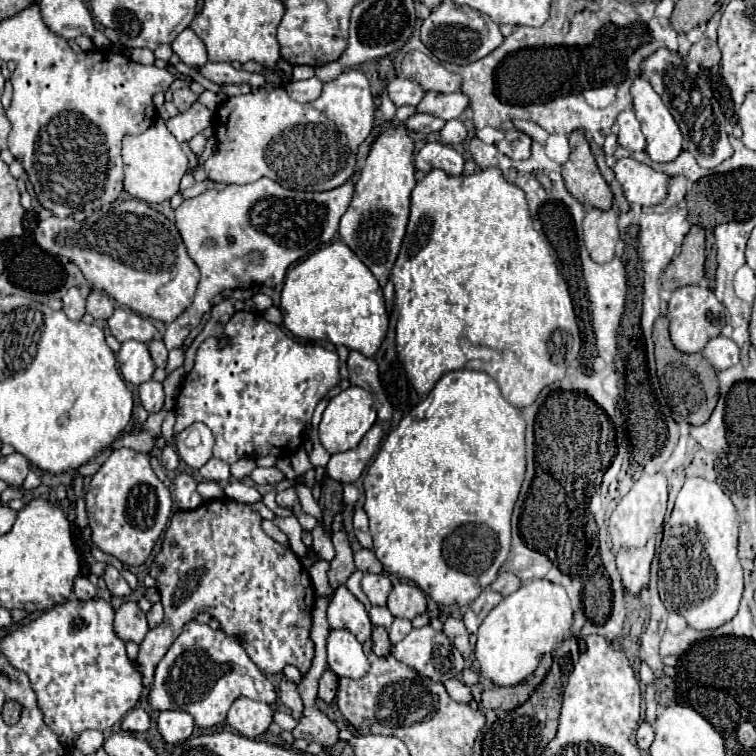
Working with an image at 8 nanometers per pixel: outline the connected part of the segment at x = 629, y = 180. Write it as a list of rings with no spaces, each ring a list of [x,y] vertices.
[[[620,158],[612,170],[630,204],[656,206],[666,198],[666,174],[656,172],[634,158]]]

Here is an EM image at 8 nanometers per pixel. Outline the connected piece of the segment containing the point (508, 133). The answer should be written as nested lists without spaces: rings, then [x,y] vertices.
[[[504,130],[504,138],[496,142],[496,148],[512,160],[524,160],[530,156],[532,138],[518,130]]]

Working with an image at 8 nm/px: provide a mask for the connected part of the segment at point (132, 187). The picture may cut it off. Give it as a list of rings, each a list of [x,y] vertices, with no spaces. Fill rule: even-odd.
[[[162,120],[150,126],[144,134],[126,136],[122,142],[124,158],[124,190],[148,204],[160,204],[170,200],[180,190],[180,180],[188,170],[188,156],[182,152],[176,138],[168,132]]]

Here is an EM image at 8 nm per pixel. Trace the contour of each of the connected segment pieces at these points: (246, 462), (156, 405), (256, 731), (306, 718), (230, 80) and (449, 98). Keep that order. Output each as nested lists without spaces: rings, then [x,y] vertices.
[[[240,458],[238,462],[234,462],[234,464],[230,466],[230,474],[232,474],[234,480],[242,480],[242,478],[246,478],[254,468],[256,468],[256,464],[254,464],[252,458]]]
[[[150,380],[140,386],[140,402],[148,414],[160,412],[164,408],[164,390],[162,384],[156,380]]]
[[[238,698],[230,706],[226,722],[234,730],[238,730],[242,736],[256,738],[268,730],[268,726],[274,720],[272,716],[274,716],[274,708],[270,704],[258,702],[258,700],[248,700],[248,698]]]
[[[304,700],[304,714],[292,734],[294,738],[304,738],[322,746],[334,746],[338,742],[336,724],[316,708],[316,700]]]
[[[224,62],[224,64],[206,64],[198,70],[204,78],[212,80],[214,84],[250,84],[250,86],[262,86],[264,84],[264,76],[262,74],[250,74],[244,70],[236,70],[232,68],[232,64]]]
[[[426,92],[424,100],[416,106],[418,112],[434,114],[442,120],[454,120],[460,118],[460,114],[470,104],[470,98],[464,92],[452,92],[452,94],[438,94],[438,92]]]

